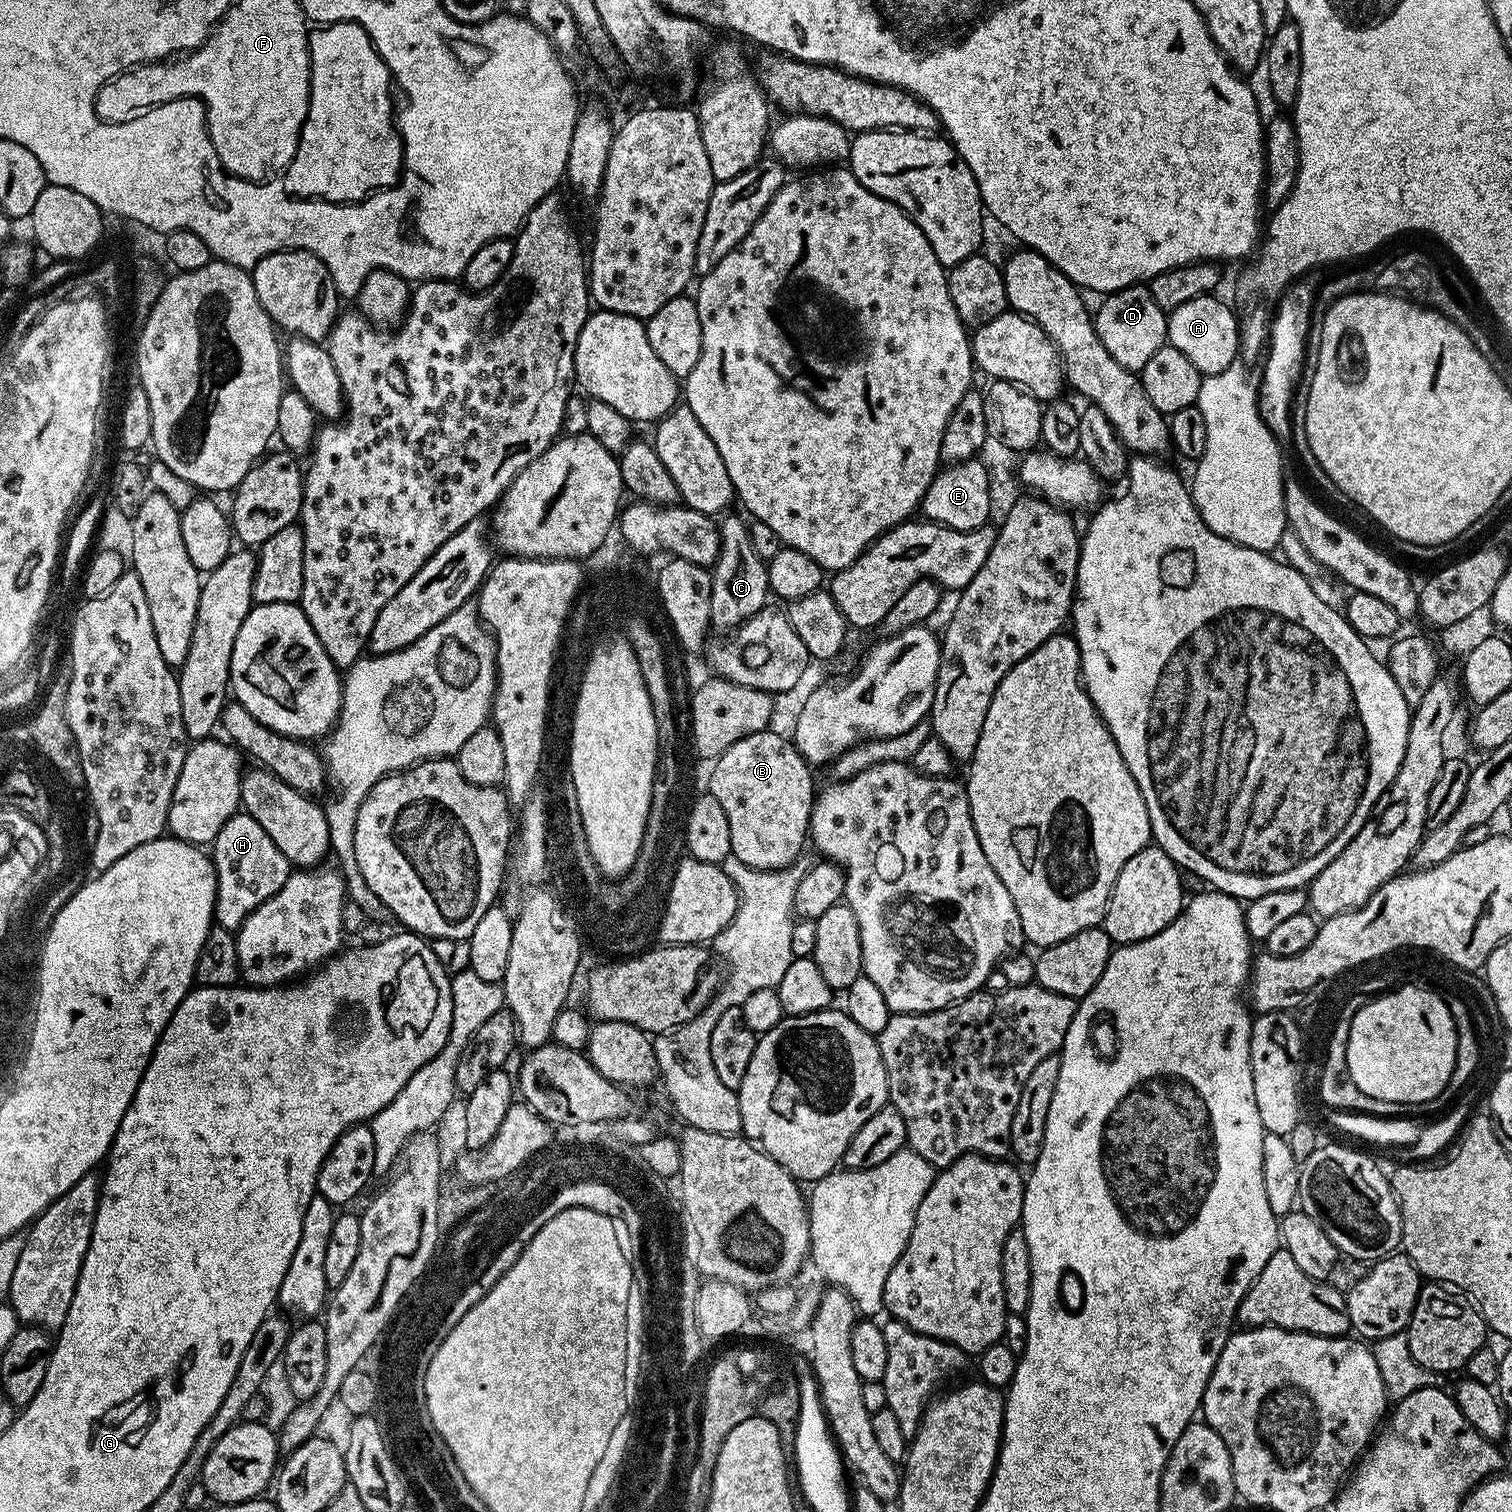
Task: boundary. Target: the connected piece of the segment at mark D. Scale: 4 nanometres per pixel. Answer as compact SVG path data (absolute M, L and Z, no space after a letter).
M1143 283L1132 284L1129 288L1119 288L1117 292L1105 295L1100 304L1100 309L1095 309L1094 323L1096 333L1110 350L1110 358L1118 362L1126 370L1139 373L1140 369L1154 358L1159 348L1165 347L1168 339L1168 317L1154 302L1150 290Z

